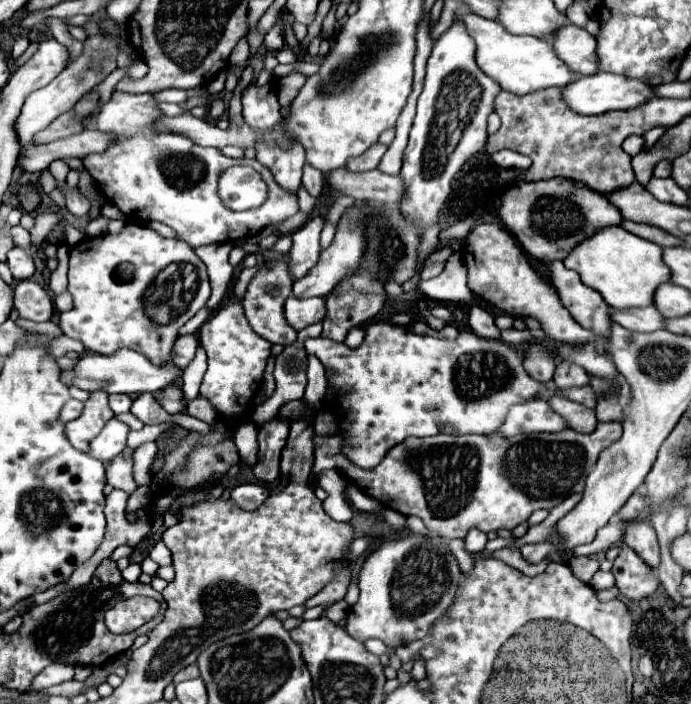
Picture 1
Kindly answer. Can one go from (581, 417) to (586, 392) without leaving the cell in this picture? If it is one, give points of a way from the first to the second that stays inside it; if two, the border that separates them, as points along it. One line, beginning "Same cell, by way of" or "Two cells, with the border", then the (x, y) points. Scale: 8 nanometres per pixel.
Two cells, with the border (559, 393), (564, 398), (572, 400), (572, 402), (577, 402), (582, 406), (587, 406), (588, 408), (595, 409)

